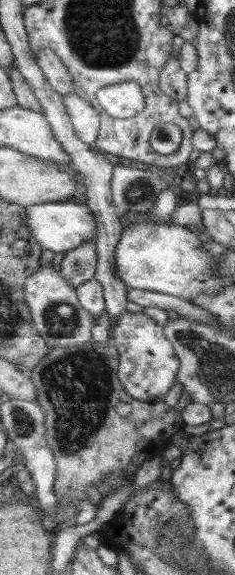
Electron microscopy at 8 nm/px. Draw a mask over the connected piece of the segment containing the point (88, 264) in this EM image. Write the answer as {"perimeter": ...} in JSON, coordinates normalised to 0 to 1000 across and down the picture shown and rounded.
{"perimeter":[[[370,419],[277,442],[255,459],[255,475],[302,497],[328,501],[404,483],[413,461],[409,419]]]}

